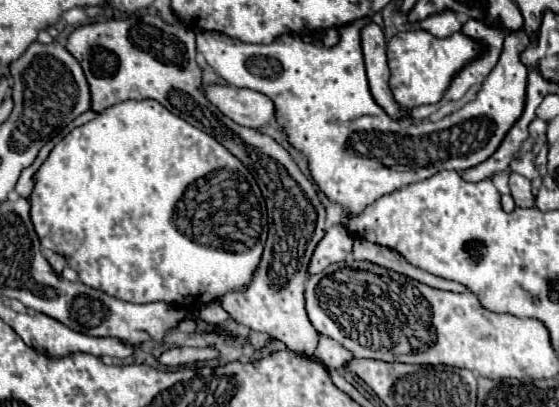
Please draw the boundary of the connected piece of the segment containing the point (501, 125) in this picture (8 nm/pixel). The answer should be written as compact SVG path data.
M363 18L341 26L341 40L333 48L325 48L321 44L307 44L301 40L301 36L295 34L283 34L275 42L265 46L239 42L219 32L197 32L197 50L207 58L207 62L219 72L219 76L227 84L235 88L263 92L275 102L277 122L287 130L289 142L309 158L309 170L313 180L327 194L327 198L339 202L347 212L353 214L361 214L365 206L373 204L377 198L391 194L393 190L399 190L407 184L431 178L441 170L463 172L491 158L491 154L495 154L495 150L507 136L507 130L511 130L511 126L521 118L527 92L527 66L523 66L521 54L529 46L529 36L519 30L507 34L503 54L493 72L485 78L475 102L465 104L461 110L439 122L423 120L429 124L419 122L419 134L409 134L403 124L399 120L393 120L371 96L359 42L359 30L367 22L369 18Z

